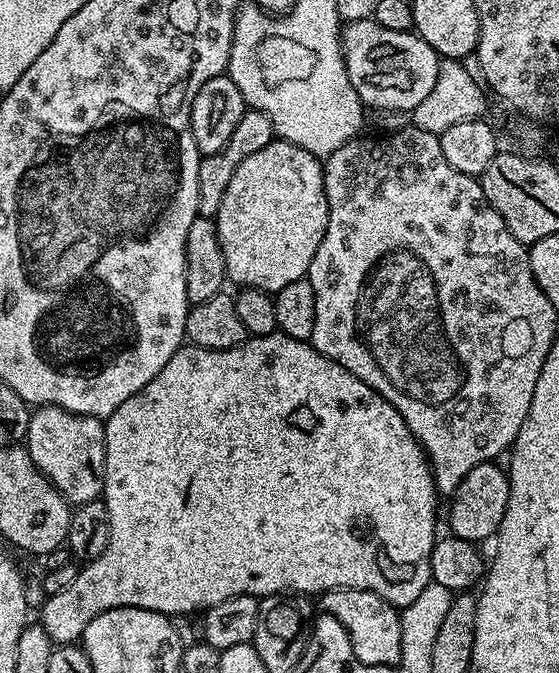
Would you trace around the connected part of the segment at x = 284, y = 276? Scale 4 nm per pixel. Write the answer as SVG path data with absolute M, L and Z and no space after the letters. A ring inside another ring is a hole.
M272 140L234 170L214 219L231 283L275 294L282 286L305 279L328 221L321 161L302 146Z

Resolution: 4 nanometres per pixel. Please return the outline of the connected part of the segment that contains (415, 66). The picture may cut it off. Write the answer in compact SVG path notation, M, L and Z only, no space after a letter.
M375 18L349 20L342 28L344 61L350 74L350 82L358 94L358 98L369 109L381 108L384 114L411 113L414 108L433 90L438 81L441 57L415 31L399 32L386 30L386 26L378 26Z

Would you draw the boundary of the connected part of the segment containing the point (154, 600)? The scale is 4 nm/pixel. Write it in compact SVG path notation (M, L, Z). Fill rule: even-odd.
M277 330L270 333L269 336L252 336L245 340L244 343L234 346L230 350L206 350L195 346L182 346L177 350L170 358L170 362L166 362L166 366L162 366L162 370L158 370L155 380L146 382L146 386L142 386L142 390L138 390L133 396L126 398L126 402L122 402L122 406L118 406L118 410L114 410L114 414L110 414L106 418L106 427L104 429L104 491L102 499L106 510L110 514L110 542L106 542L106 550L102 550L102 554L97 560L87 561L77 571L74 582L70 582L70 586L66 586L66 590L49 596L43 601L45 603L44 609L41 610L38 620L46 630L46 634L51 638L53 645L76 644L77 640L83 637L86 626L90 626L92 619L111 608L145 608L146 610L154 610L165 614L173 614L172 612L200 614L207 609L218 606L218 602L226 602L226 598L234 598L235 596L263 598L277 594L313 594L312 592L323 594L333 592L336 588L357 588L358 590L373 592L382 598L386 598L386 602L390 602L397 610L403 610L410 602L414 602L414 598L418 598L418 594L422 594L422 590L426 590L426 586L432 583L430 554L438 539L438 531L436 532L436 500L438 501L436 483L432 477L432 472L424 472L428 461L425 459L423 448L416 443L414 434L406 426L402 414L398 414L398 410L394 410L394 406L390 402L386 402L386 398L382 398L382 394L378 394L378 402L376 402L376 464L368 464L369 390L371 390L371 387L366 386L366 382L362 382L354 374L350 374L350 370L346 370L339 364L336 368L336 464L332 464L332 360L323 356L316 348L313 348L309 341L295 340Z

